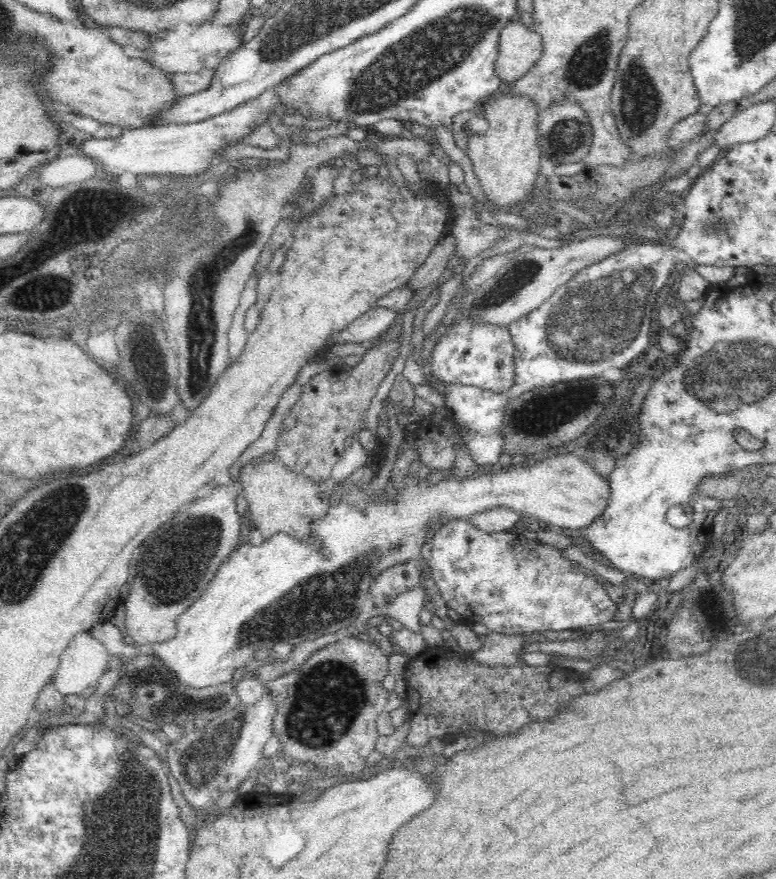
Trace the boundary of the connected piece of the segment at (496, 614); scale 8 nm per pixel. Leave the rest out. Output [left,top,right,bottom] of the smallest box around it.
[422,520,618,635]

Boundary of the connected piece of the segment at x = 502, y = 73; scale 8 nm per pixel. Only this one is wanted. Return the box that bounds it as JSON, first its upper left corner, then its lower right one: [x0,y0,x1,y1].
[495,20,542,83]

